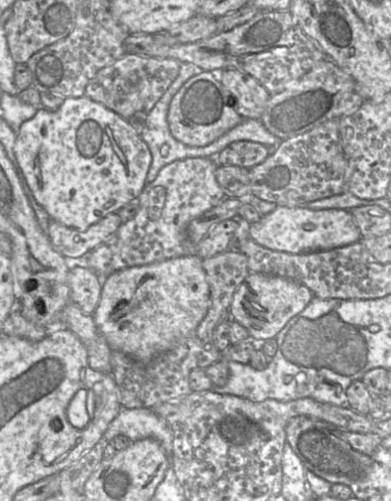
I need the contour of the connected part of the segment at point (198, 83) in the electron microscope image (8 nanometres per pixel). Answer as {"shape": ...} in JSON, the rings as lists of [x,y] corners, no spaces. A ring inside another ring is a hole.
{"shape":[[[203,71],[187,80],[172,98],[167,122],[171,135],[179,142],[190,147],[204,147],[243,121],[243,117],[236,110],[235,98],[229,93],[219,80],[218,73]]]}

